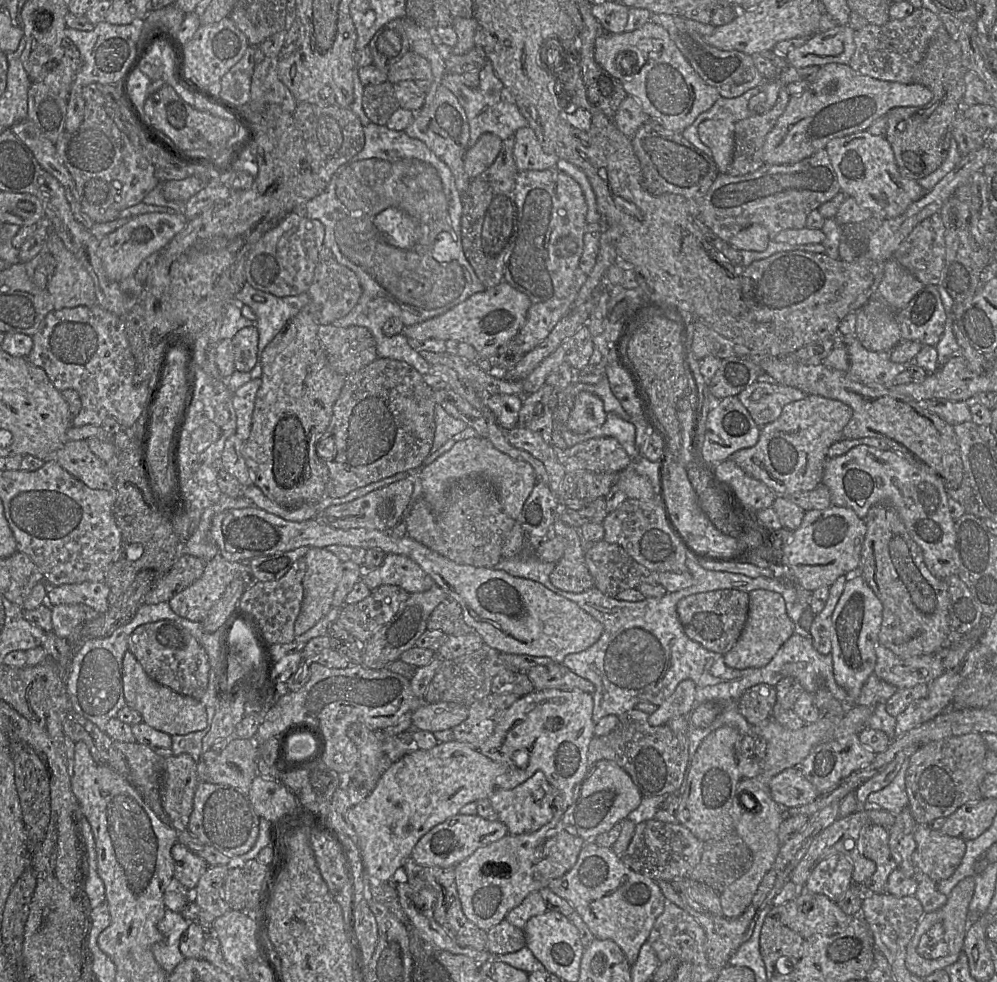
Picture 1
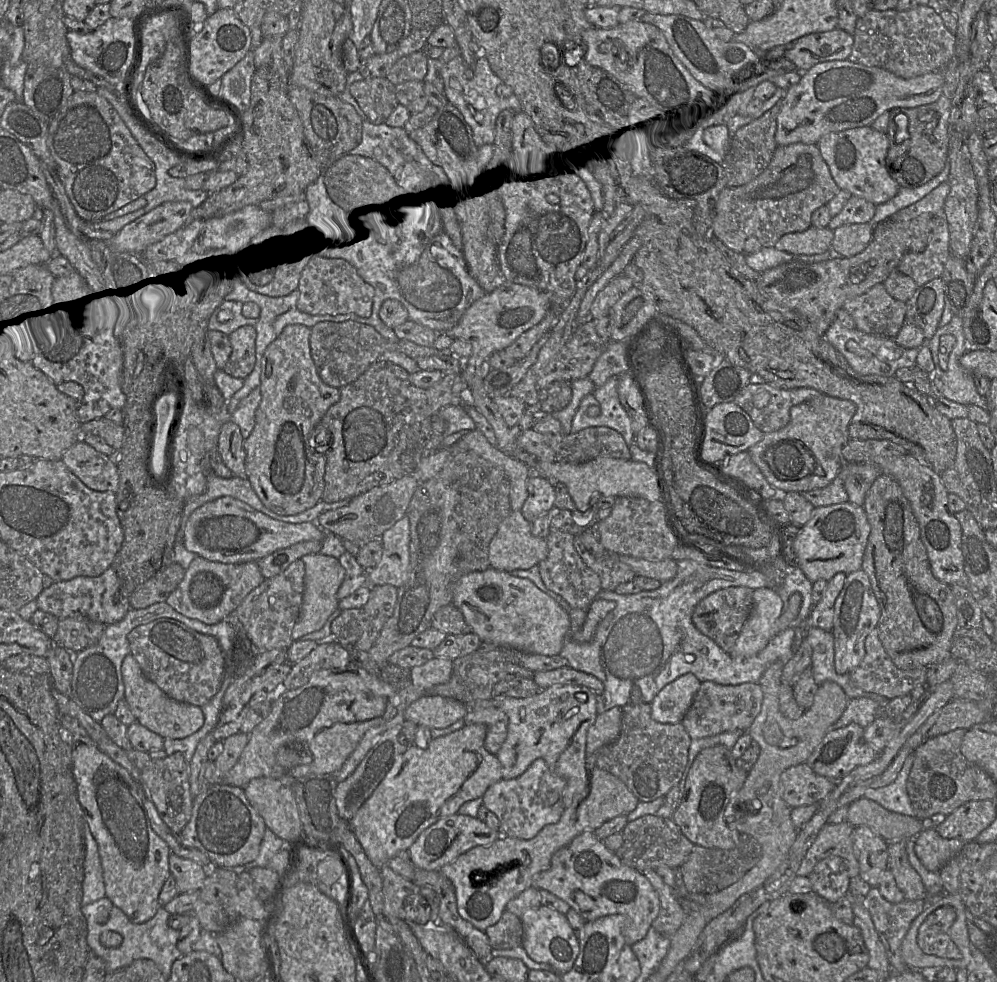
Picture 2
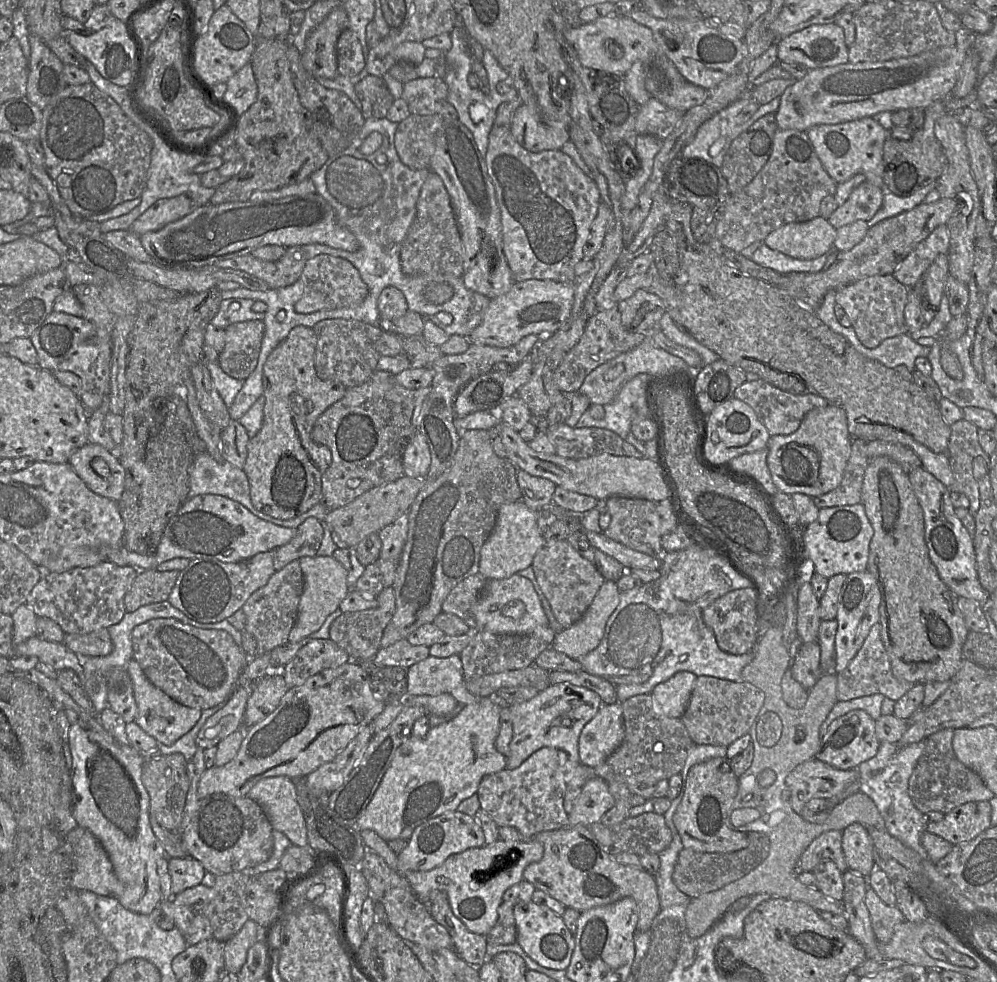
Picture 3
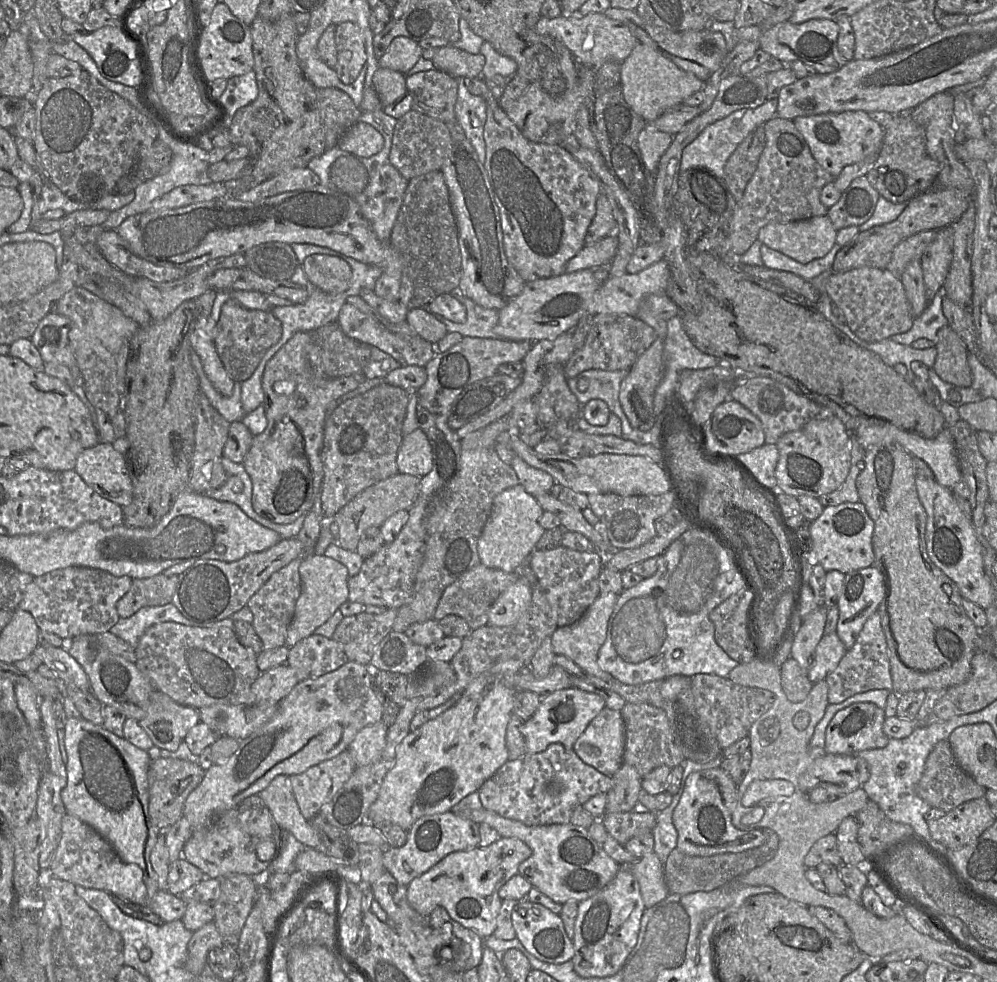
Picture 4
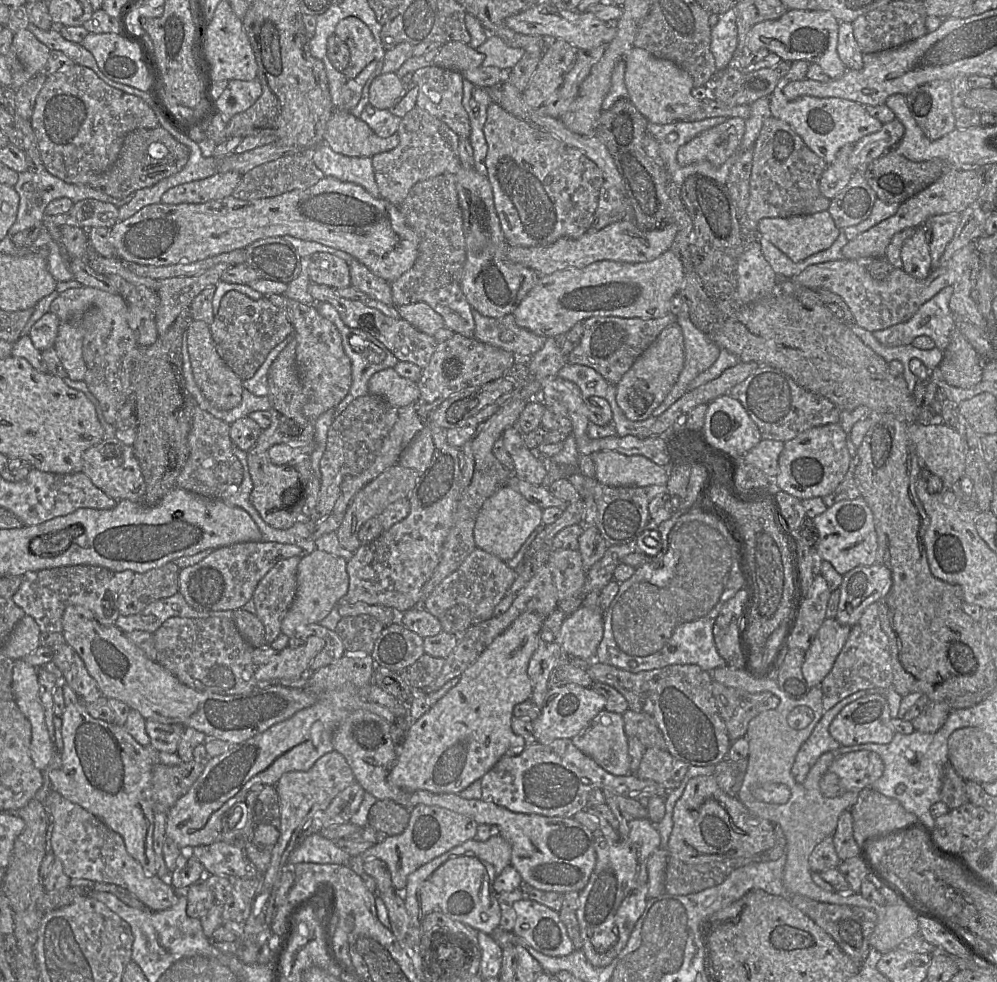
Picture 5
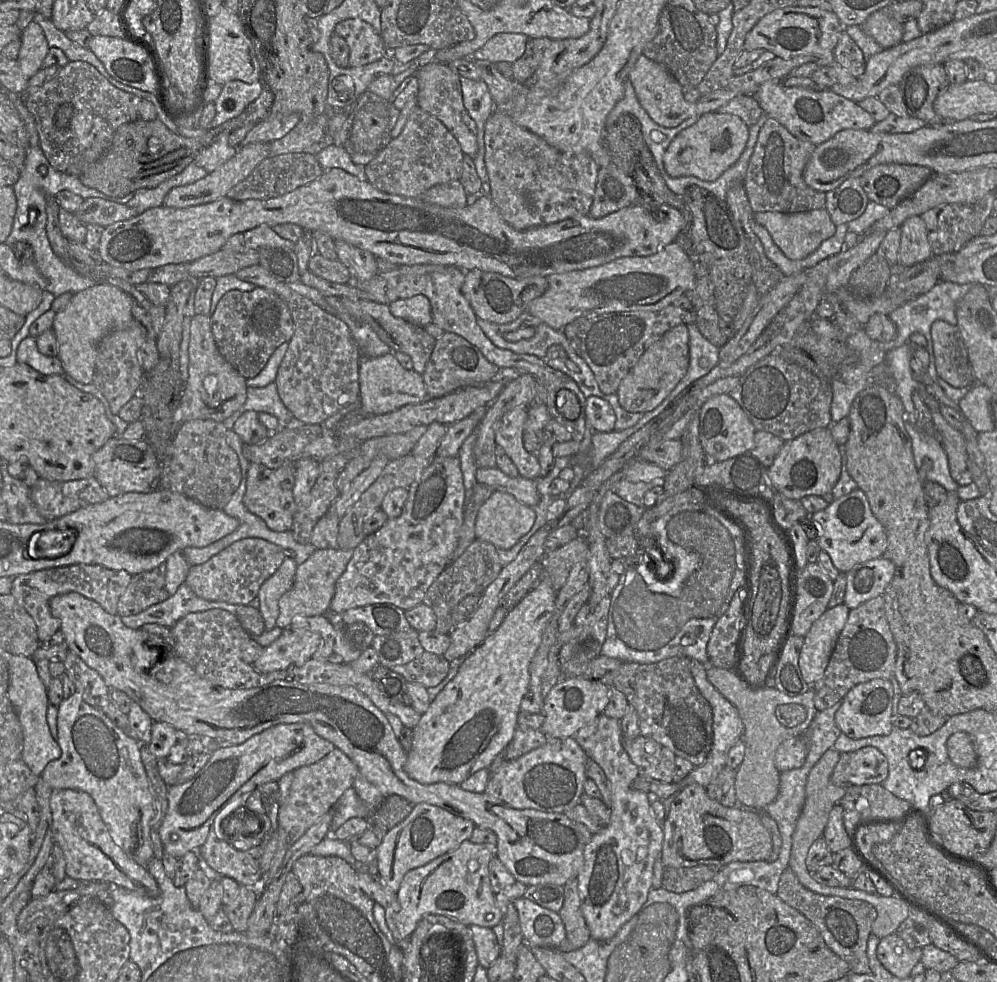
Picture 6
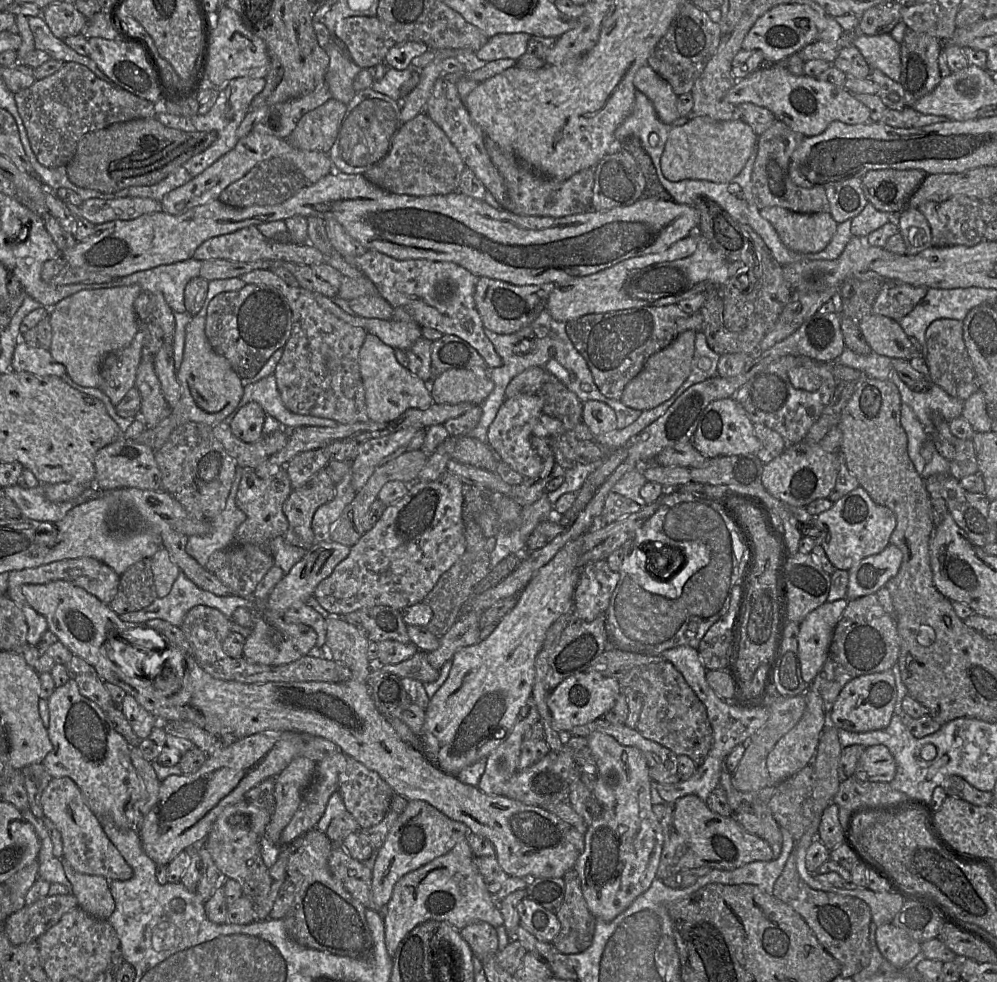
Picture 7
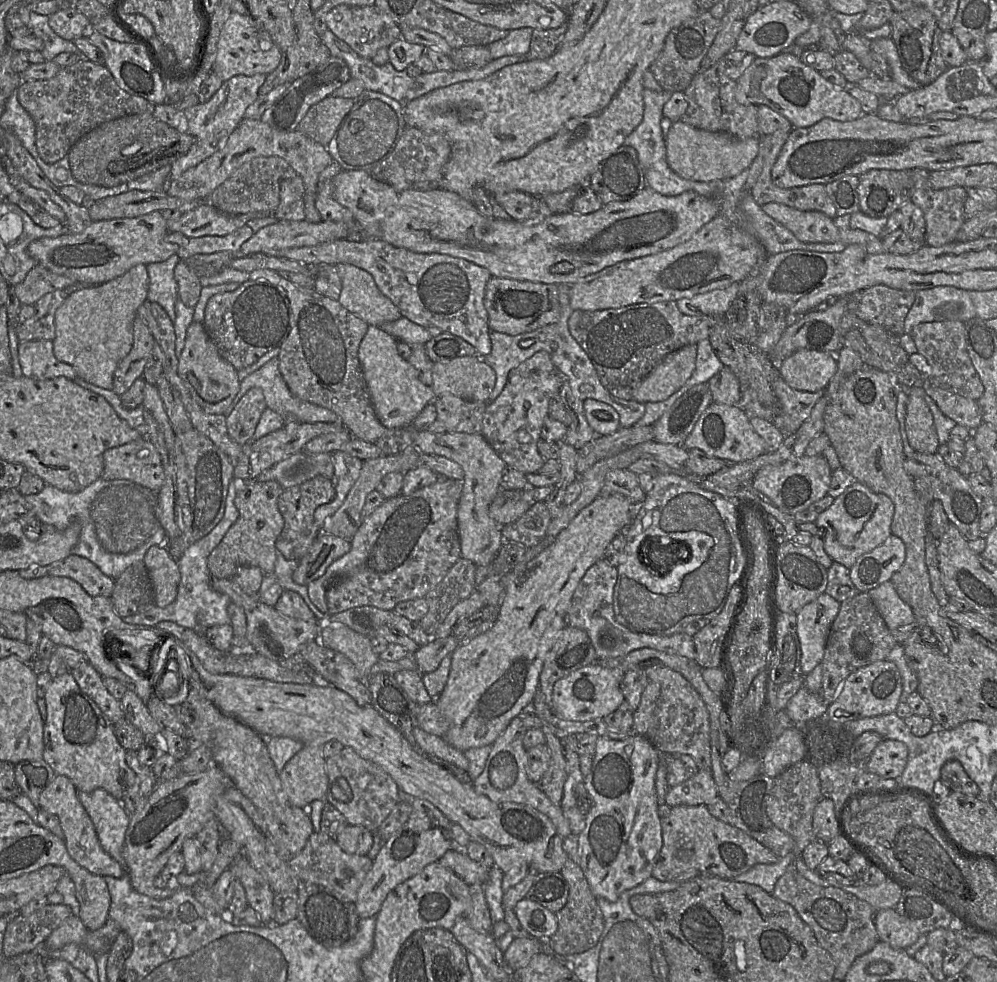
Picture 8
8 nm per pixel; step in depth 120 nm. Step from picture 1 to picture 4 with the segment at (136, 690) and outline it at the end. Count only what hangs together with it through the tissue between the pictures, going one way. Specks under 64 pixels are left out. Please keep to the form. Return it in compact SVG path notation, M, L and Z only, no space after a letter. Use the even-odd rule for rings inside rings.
M153 689L146 716L139 720L139 724L154 746L174 752L199 721L199 709L181 705L163 692Z

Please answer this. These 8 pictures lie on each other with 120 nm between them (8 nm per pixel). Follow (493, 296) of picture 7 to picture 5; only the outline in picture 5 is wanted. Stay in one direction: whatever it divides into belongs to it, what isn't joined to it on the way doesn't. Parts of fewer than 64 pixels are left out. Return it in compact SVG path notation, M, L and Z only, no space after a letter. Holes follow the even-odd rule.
M461 167L455 175L458 201L462 211L463 234L465 238L466 260L464 263L460 286L468 303L483 316L498 318L512 314L520 302L538 281L539 273L511 262L507 258L507 243L497 216L491 184L487 176L479 174L474 168Z

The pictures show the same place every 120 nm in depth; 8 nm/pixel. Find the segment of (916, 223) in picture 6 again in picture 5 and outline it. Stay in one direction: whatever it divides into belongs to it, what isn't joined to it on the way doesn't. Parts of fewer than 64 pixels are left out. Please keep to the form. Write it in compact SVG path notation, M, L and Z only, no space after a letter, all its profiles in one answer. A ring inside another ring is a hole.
M917 227L914 234L908 238L901 249L902 270L908 275L925 279L932 271L932 260L927 242L926 229Z

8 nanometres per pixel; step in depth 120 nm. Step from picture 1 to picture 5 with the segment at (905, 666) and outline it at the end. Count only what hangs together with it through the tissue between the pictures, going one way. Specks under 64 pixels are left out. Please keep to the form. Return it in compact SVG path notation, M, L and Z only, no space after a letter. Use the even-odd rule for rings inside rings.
M878 603L870 604L858 622L851 627L849 636L838 654L831 671L822 680L822 706L824 711L851 694L866 689L889 689L893 673L889 639L882 630L878 613Z

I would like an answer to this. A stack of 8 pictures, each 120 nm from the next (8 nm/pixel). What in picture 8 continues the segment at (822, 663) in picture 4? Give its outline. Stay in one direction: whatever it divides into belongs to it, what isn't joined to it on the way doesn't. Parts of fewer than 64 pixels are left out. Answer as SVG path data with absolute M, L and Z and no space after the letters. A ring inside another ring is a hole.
M824 592L796 613L803 676L821 664L830 628L840 605L840 602Z

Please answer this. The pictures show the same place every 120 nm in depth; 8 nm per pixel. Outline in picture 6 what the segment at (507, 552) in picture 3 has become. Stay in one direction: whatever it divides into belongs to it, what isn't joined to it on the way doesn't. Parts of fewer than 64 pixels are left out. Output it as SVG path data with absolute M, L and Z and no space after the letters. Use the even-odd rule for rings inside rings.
M496 490L477 513L475 536L497 549L507 550L531 530L535 519L533 507L509 493Z

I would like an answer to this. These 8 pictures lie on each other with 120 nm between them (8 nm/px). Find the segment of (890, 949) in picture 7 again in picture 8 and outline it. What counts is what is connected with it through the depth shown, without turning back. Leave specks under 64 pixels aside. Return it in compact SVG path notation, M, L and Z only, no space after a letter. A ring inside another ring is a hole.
M895 908L877 911L874 924L879 940L897 950L906 950L920 936L917 928L901 917Z

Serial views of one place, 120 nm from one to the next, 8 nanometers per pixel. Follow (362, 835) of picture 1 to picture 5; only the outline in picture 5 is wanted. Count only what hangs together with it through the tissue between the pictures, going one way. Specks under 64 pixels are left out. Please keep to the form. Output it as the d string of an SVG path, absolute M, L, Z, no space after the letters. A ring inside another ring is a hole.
M525 612L521 614L509 628L502 634L498 635L493 642L480 654L476 661L470 665L459 677L459 682L452 687L440 700L438 700L429 711L415 721L411 721L406 732L406 736L401 745L398 747L397 760L388 774L388 782L400 789L408 791L426 790L432 793L454 793L459 794L476 780L481 780L482 777L506 754L506 752L514 747L525 748L525 740L516 735L511 728L514 707L530 699L532 685L527 673L529 661L538 644L538 633L543 625L544 618L532 613Z

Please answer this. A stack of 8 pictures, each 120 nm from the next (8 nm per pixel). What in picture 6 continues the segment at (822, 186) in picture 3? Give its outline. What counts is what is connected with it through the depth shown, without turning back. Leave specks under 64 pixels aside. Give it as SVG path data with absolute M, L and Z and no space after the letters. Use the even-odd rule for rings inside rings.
M767 119L758 135L744 179L754 213L798 213L826 209L826 194L809 187L803 178L803 171L814 149L814 144L798 139L776 119Z

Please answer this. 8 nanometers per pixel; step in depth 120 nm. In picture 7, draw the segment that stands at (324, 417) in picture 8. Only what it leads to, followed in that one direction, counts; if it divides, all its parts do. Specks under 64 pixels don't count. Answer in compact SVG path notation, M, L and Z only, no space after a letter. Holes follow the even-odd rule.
M274 374L246 385L241 401L224 422L230 424L238 410L249 402L259 403L266 415L276 418L285 429L302 426L334 426L338 423L330 418L296 414L287 409L282 402Z

